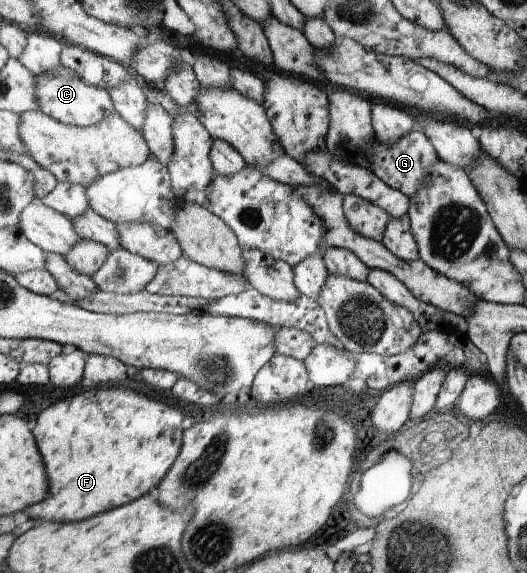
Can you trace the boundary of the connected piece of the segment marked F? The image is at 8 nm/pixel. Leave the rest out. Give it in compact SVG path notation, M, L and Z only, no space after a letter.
M129 387L89 388L81 395L57 400L37 419L37 443L41 443L41 455L45 455L45 463L49 463L53 491L49 493L49 499L29 507L27 513L35 519L47 521L81 521L139 499L163 481L177 461L184 443L183 411Z

